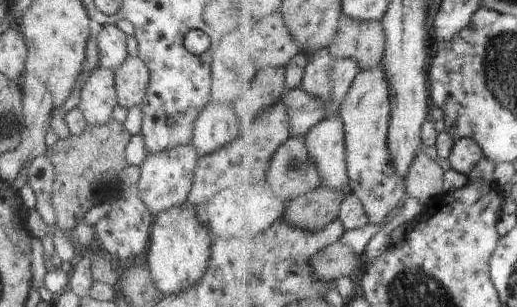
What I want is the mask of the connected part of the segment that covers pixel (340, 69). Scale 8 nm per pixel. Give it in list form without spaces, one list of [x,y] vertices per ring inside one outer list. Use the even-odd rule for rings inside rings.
[[[325,50],[309,63],[301,87],[328,101],[328,117],[339,117],[361,70],[358,59],[340,59]]]

